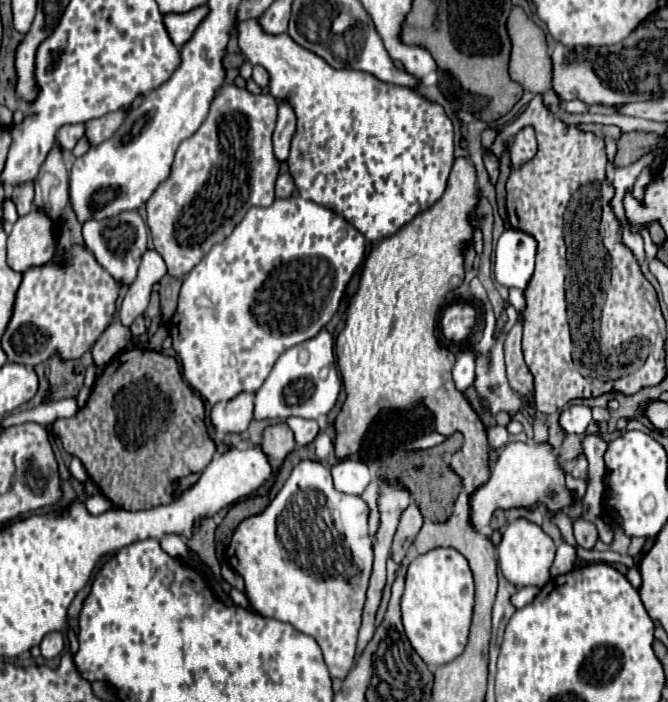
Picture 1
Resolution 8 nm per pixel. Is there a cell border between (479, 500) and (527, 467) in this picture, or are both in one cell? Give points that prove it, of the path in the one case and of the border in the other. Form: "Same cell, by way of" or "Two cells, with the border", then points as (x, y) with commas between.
Same cell, by way of (503, 477)

